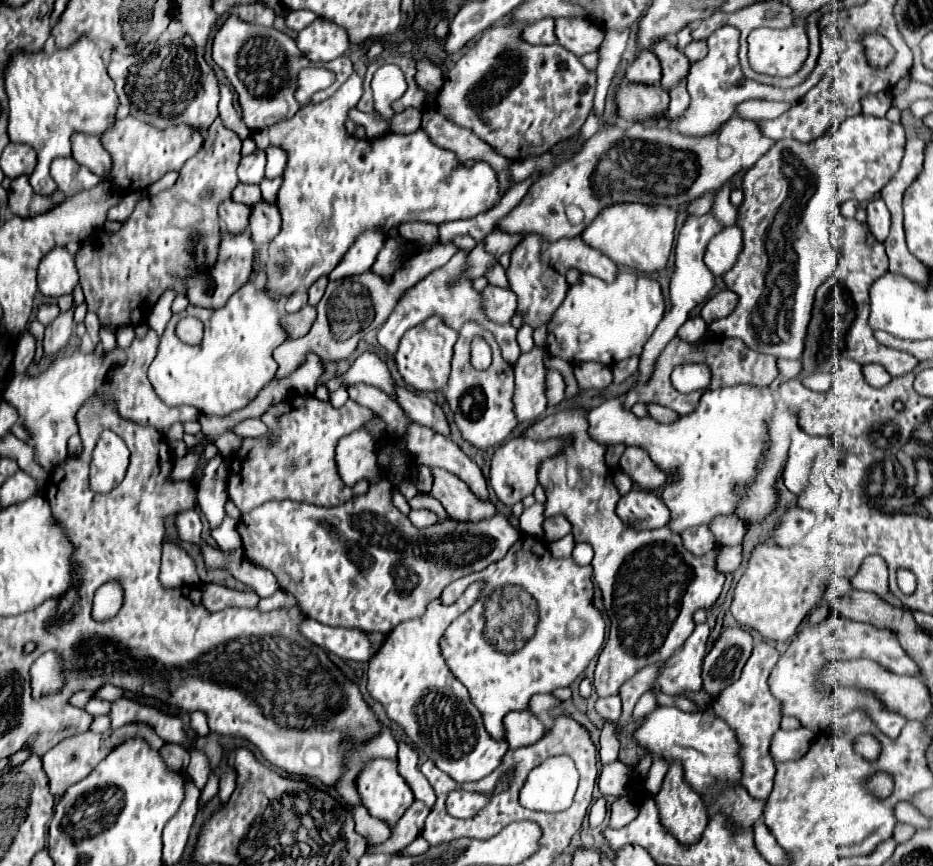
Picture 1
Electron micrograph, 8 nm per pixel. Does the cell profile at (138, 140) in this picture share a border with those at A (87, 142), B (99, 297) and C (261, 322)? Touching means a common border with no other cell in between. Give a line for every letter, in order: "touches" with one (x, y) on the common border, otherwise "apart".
A: touches (109, 155)
B: touches (194, 153)
C: apart

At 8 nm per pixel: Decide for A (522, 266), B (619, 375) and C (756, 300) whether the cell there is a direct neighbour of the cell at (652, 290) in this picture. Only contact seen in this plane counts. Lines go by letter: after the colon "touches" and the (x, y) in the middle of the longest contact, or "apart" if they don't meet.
A: touches (599, 278)
B: touches (624, 359)
C: apart

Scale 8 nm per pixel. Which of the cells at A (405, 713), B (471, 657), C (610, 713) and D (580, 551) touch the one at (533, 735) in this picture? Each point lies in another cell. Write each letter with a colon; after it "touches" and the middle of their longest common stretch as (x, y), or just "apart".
A: touches (506, 742)
B: touches (503, 718)
C: apart
D: apart

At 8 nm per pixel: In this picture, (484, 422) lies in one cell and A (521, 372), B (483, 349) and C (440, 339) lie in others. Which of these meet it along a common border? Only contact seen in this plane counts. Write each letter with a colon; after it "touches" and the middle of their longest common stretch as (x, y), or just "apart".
A: touches (513, 394)
B: touches (470, 353)
C: touches (450, 362)

